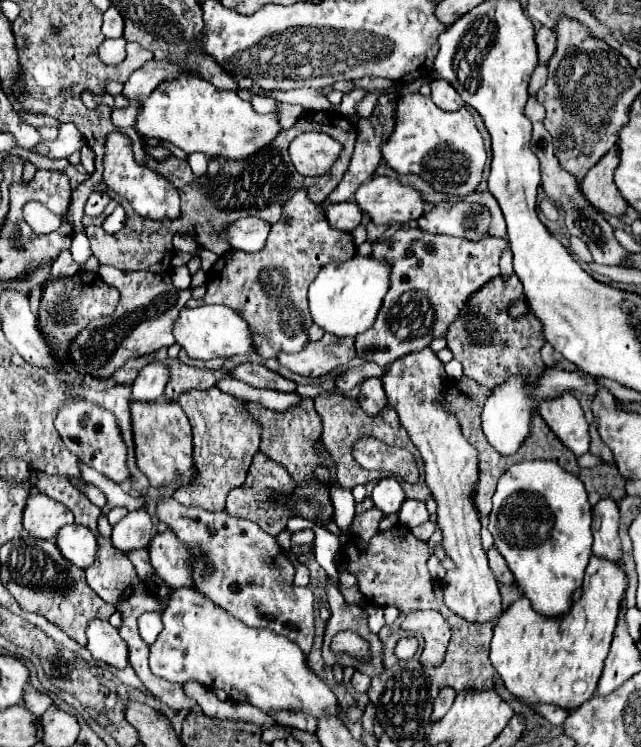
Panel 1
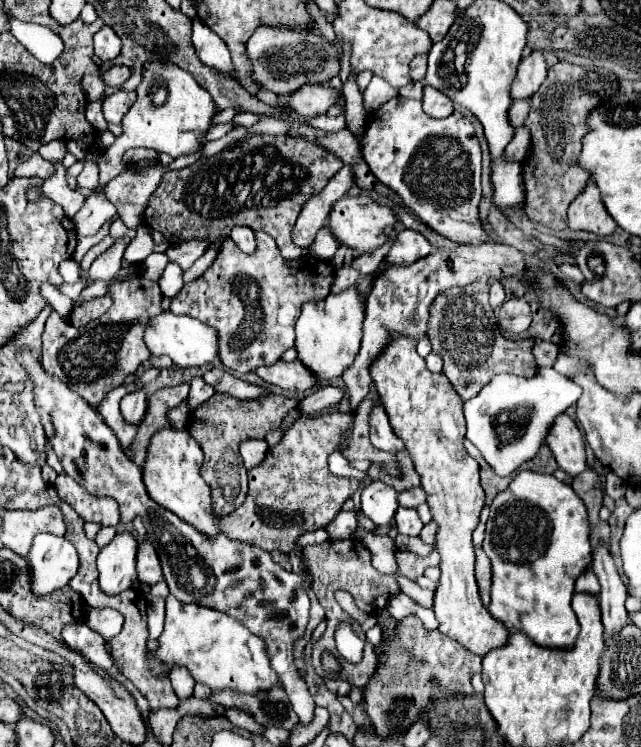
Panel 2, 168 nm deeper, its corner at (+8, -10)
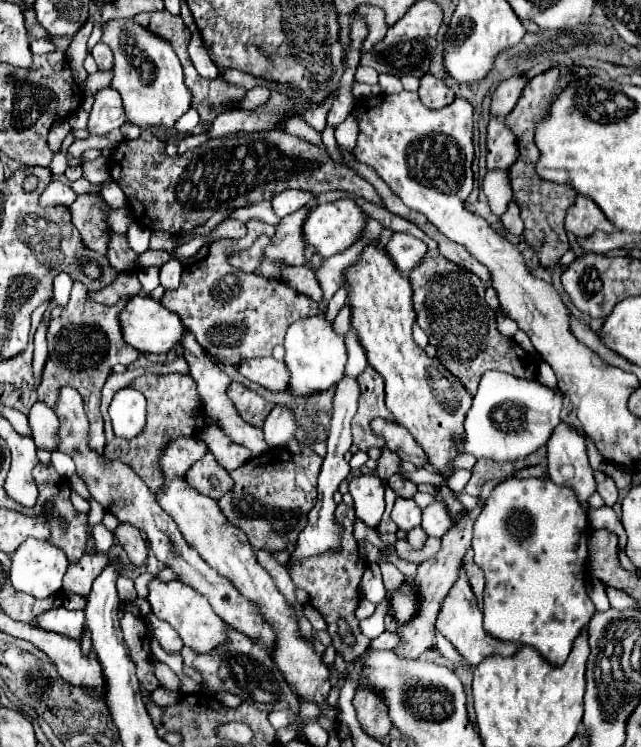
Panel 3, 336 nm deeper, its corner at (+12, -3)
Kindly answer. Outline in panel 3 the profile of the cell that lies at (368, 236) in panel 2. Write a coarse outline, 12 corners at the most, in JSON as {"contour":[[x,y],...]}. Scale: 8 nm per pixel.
{"contour":[[352,199],[310,209],[302,237],[316,255],[344,251],[364,229]]}

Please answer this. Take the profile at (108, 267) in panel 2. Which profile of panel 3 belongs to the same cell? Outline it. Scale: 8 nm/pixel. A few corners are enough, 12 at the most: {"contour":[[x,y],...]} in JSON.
{"contour":[[112,179],[100,185],[100,195],[112,207],[124,207],[126,197]]}

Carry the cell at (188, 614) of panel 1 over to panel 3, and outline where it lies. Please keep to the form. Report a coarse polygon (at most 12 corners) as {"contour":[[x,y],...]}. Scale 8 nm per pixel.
{"contour":[[182,581],[148,583],[152,613],[198,653],[226,641],[228,625]]}

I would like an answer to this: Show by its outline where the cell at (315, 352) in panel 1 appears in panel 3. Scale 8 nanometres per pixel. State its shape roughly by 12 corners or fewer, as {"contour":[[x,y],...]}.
{"contour":[[274,357],[242,361],[238,373],[278,393],[288,385],[288,371]]}

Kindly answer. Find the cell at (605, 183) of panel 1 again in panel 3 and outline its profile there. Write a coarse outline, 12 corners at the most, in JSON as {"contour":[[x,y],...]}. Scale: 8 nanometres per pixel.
{"contour":[[578,195],[564,227],[580,239],[614,231],[590,197]]}

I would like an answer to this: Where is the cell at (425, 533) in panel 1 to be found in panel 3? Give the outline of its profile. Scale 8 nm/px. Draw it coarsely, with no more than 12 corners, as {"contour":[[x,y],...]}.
{"contour":[[434,501],[422,511],[424,531],[442,537],[450,529],[448,509]]}

